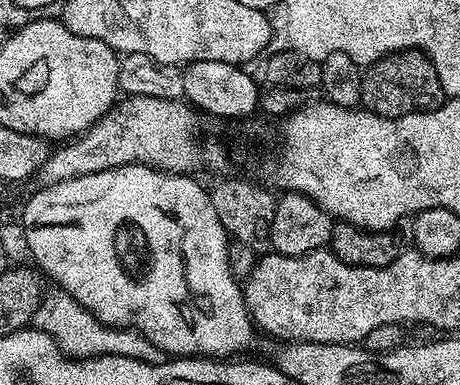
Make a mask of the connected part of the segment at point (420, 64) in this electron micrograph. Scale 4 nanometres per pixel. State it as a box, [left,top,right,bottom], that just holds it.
[360,50,444,118]

